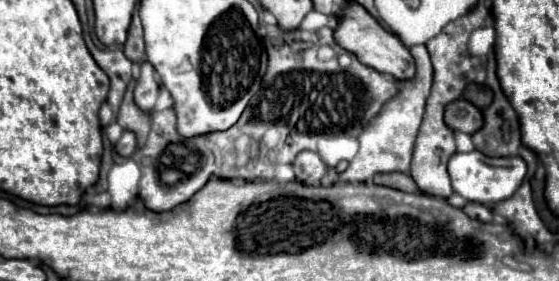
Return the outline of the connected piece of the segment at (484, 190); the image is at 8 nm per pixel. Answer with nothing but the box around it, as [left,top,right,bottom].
[447,151,527,205]

